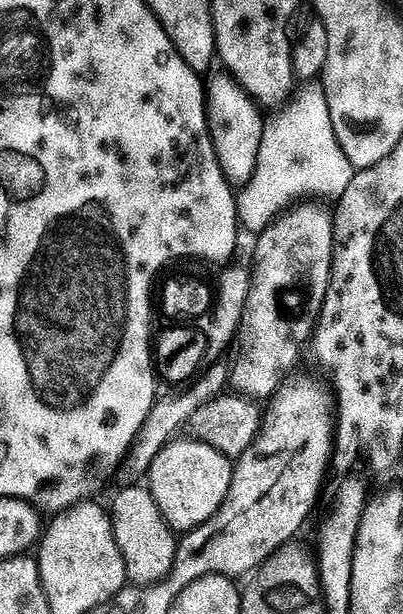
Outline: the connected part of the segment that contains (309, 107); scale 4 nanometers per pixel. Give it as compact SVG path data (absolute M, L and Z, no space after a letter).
M315 83L302 89L303 86L290 104L279 111L284 113L264 124L255 174L238 194L239 224L252 235L265 232L279 214L304 199L342 197L356 175L356 169L337 143L322 84Z

